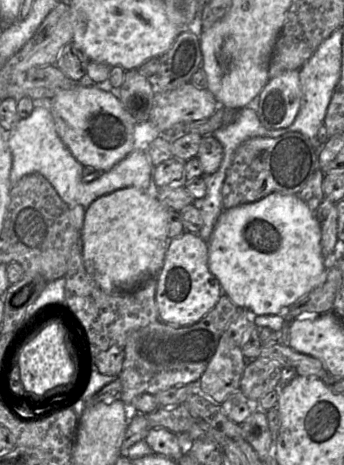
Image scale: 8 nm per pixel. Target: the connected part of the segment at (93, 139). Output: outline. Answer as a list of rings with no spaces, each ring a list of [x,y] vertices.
[[[77,84],[51,98],[56,131],[75,159],[85,167],[109,171],[134,150],[135,122],[119,99],[96,84]]]

